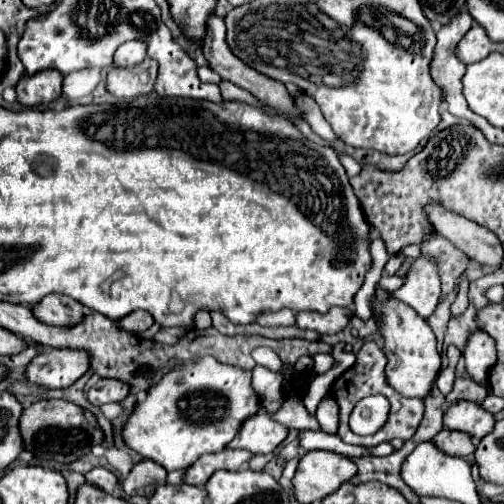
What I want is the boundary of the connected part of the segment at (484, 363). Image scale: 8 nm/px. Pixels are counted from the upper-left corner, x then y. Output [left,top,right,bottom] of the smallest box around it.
[463,329,497,395]

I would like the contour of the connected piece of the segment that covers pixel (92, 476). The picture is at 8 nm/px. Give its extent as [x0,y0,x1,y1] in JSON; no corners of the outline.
[85,467,117,493]

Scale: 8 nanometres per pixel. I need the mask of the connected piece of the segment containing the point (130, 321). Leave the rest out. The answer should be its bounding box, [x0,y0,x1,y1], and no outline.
[117,311,153,335]

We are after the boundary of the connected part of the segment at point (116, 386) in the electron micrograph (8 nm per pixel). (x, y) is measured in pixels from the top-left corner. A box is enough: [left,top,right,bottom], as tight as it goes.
[87,379,129,405]

